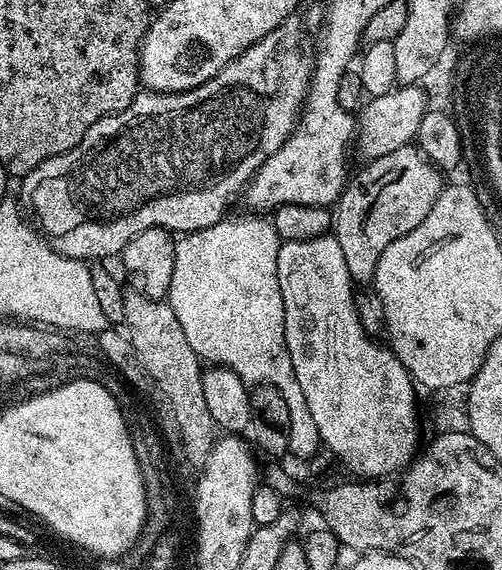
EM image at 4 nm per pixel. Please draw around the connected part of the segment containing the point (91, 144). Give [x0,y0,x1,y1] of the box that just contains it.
[21,16,312,263]

